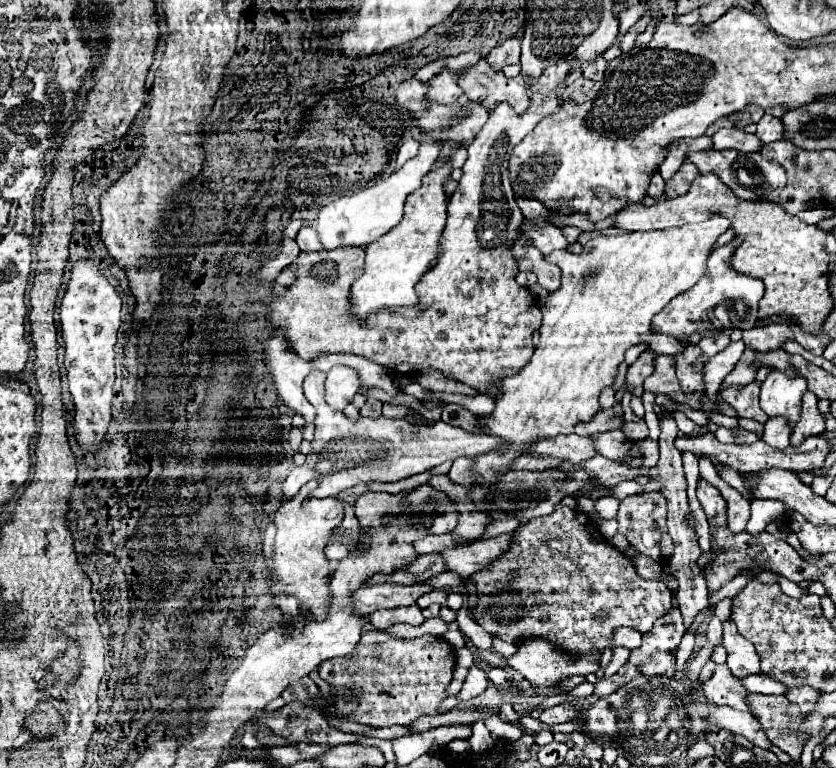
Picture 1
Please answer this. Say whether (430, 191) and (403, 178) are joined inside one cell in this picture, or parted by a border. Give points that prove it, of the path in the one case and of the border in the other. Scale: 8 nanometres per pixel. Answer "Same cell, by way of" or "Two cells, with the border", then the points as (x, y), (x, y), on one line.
Two cells, with the border (388, 232), (390, 229), (395, 228), (396, 225), (399, 225), (403, 219), (405, 202), (408, 195), (417, 191), (421, 187), (422, 179), (441, 163)

